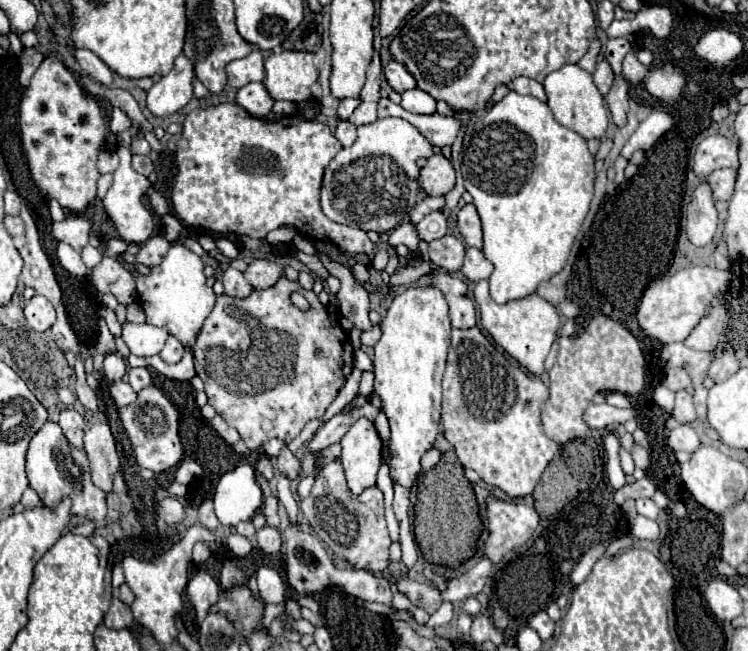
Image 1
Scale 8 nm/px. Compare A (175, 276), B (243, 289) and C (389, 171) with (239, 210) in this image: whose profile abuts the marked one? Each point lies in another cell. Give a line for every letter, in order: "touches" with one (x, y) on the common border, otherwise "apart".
A: apart
B: apart
C: touches (320, 199)

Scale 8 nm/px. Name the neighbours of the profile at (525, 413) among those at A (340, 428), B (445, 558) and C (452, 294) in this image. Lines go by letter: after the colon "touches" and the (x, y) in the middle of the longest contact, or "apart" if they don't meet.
A: apart
B: touches (458, 459)
C: touches (465, 329)

